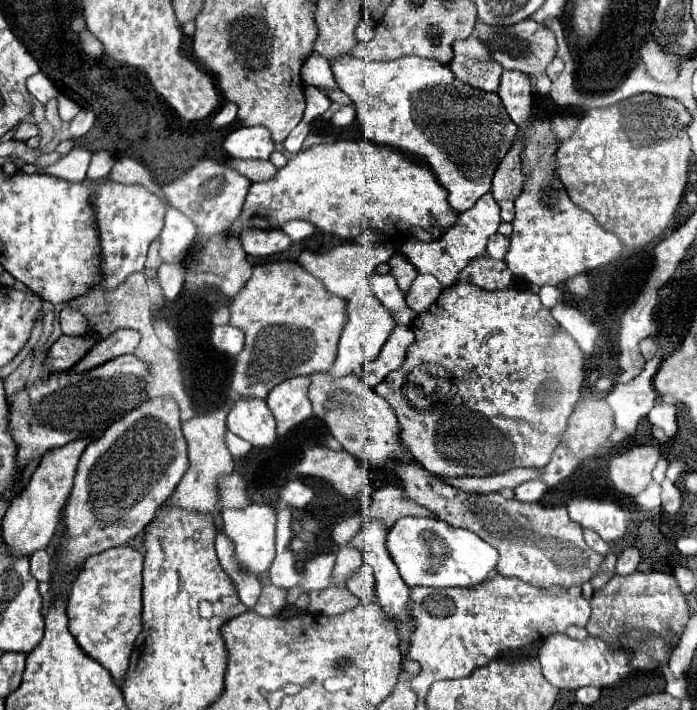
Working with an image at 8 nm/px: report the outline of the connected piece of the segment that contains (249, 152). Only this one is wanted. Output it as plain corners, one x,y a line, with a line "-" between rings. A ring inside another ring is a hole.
252,126
252,128
238,128
228,138
224,140
224,150
232,158
260,158
268,160
268,156
274,150
274,142
270,138
270,132
262,126

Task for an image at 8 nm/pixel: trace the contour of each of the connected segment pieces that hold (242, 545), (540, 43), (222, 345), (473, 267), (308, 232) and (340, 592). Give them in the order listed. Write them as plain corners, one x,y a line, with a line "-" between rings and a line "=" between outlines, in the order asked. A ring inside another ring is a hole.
252,504
244,510
224,510
222,512
222,526
224,534
232,540
236,562
240,570
244,570
250,576
260,576
262,572
270,570
270,564
274,560
274,532
276,532
276,514
278,510
268,504
=
524,20
524,22
512,24
512,26
502,26
502,28
478,22
476,30
474,30
474,36
484,40
486,48
492,52
492,58
502,68
526,72
528,76
532,76
536,80
536,92
542,98
550,96
550,80
548,80
548,76
544,72
546,72
546,66
556,56
556,38
554,38
554,34
546,26
536,24
534,20
=
224,324
224,326
214,326
212,330
212,344
230,354
230,356
236,356
240,354
240,350
244,348
244,332
236,326
230,326
230,324
=
488,256
474,258
462,274
468,274
468,282
484,290
502,290
512,284
512,272
504,260
494,260
=
292,220
284,226
284,232
294,240
294,242
300,242
300,240
306,240
310,236
316,234
316,226
310,224
310,222
302,222
302,220
=
334,586
324,592
312,592
310,594
310,612
314,614
338,614
344,610
350,610
358,604
360,600
356,598
352,604
352,594
346,588

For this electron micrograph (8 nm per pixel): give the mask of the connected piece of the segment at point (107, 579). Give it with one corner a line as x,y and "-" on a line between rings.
130,546
110,548
102,554
90,556
84,562
82,570
78,572
76,582
72,584
72,590
70,590
70,600
66,604
66,614
70,620
68,630
76,638
76,644
88,656
98,660
110,672
112,680
118,686
124,684
130,652
132,652
132,646
136,642
136,636
142,630
142,562
144,562
144,556

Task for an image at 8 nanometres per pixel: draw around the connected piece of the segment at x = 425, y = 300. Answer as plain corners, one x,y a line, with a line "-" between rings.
420,274
414,280
414,284
412,284
412,288
410,288
408,296
406,296
406,304
408,304
410,310
420,314
420,312
430,308
430,304
440,296
440,292
442,292
442,286
436,280
436,276

